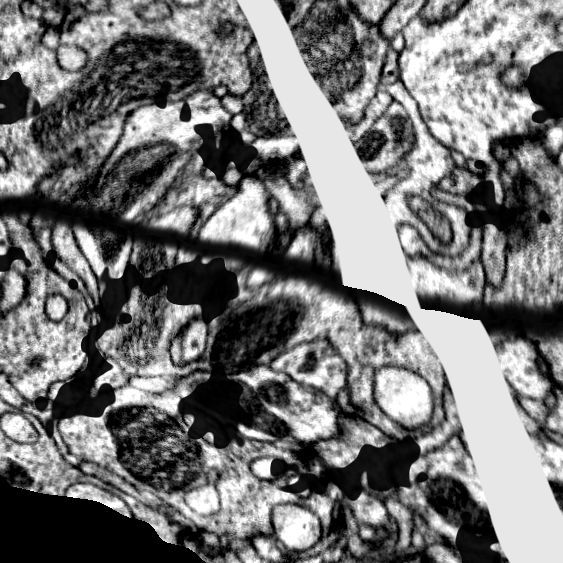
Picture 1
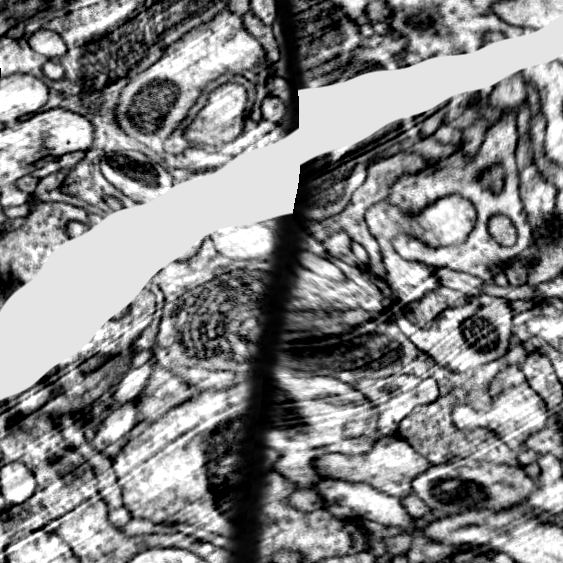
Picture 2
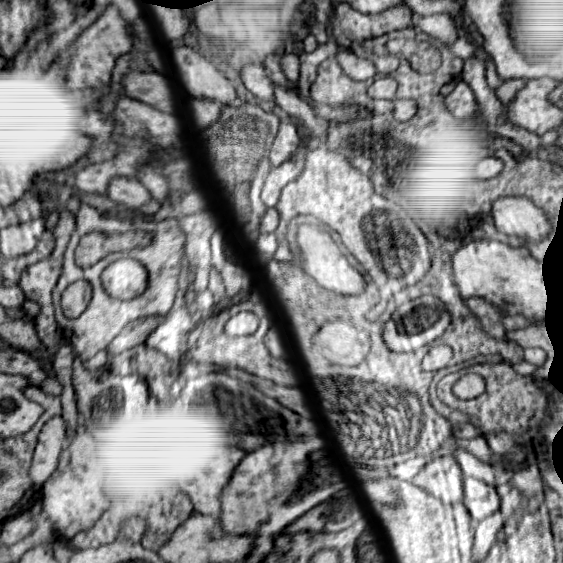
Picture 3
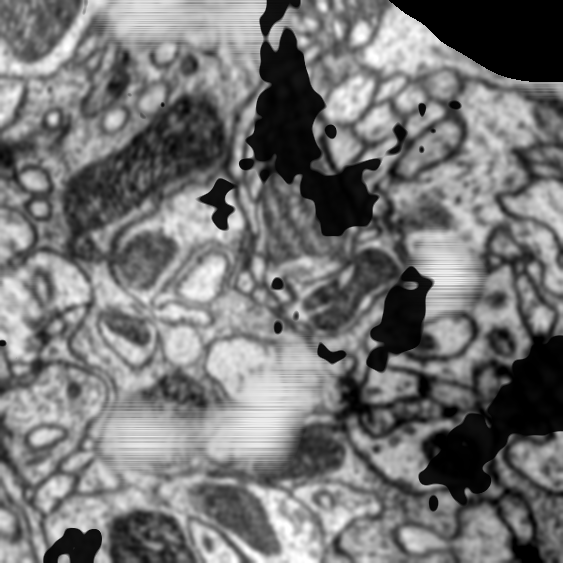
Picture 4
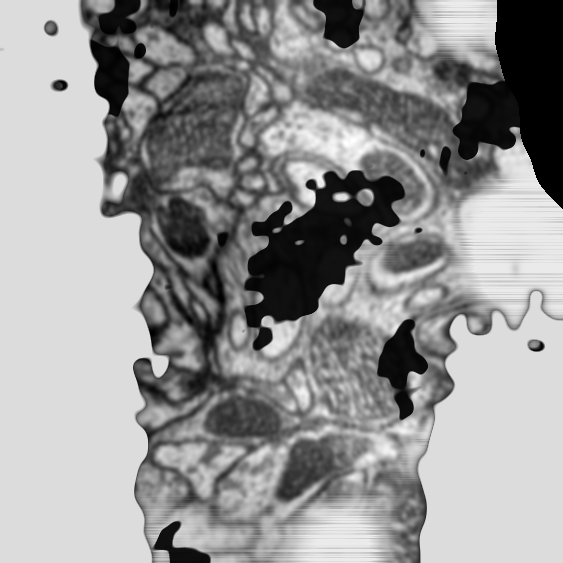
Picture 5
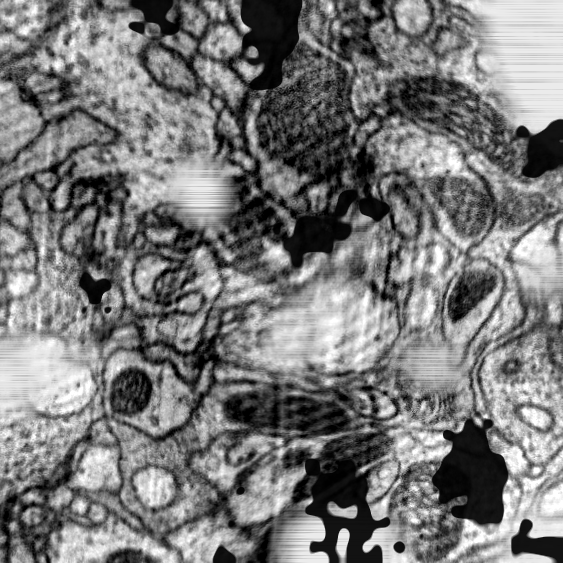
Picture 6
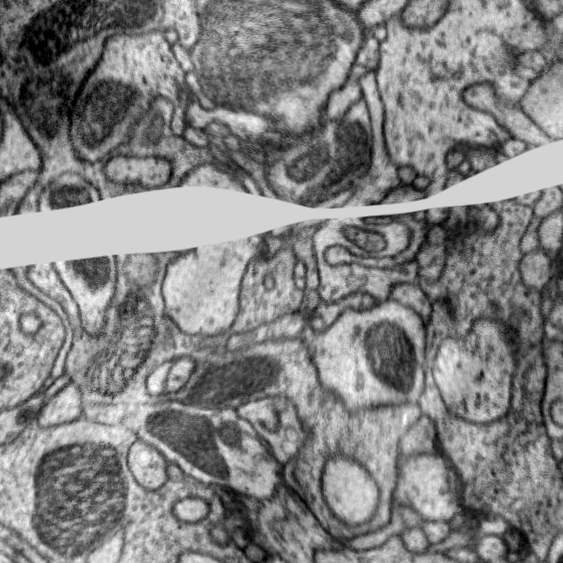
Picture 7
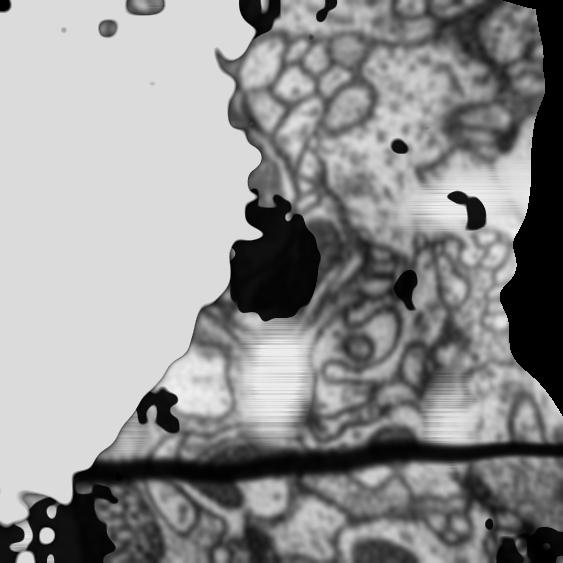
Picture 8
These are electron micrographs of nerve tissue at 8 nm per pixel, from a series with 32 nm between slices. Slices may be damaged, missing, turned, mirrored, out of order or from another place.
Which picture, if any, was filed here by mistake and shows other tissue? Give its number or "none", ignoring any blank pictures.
none

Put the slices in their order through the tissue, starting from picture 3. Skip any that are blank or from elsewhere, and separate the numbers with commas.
3, 5, 2, 4, 8, 6, 7, 1

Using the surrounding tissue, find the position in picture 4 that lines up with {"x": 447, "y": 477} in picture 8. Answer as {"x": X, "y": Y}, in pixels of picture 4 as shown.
{"x": 505, "y": 547}

